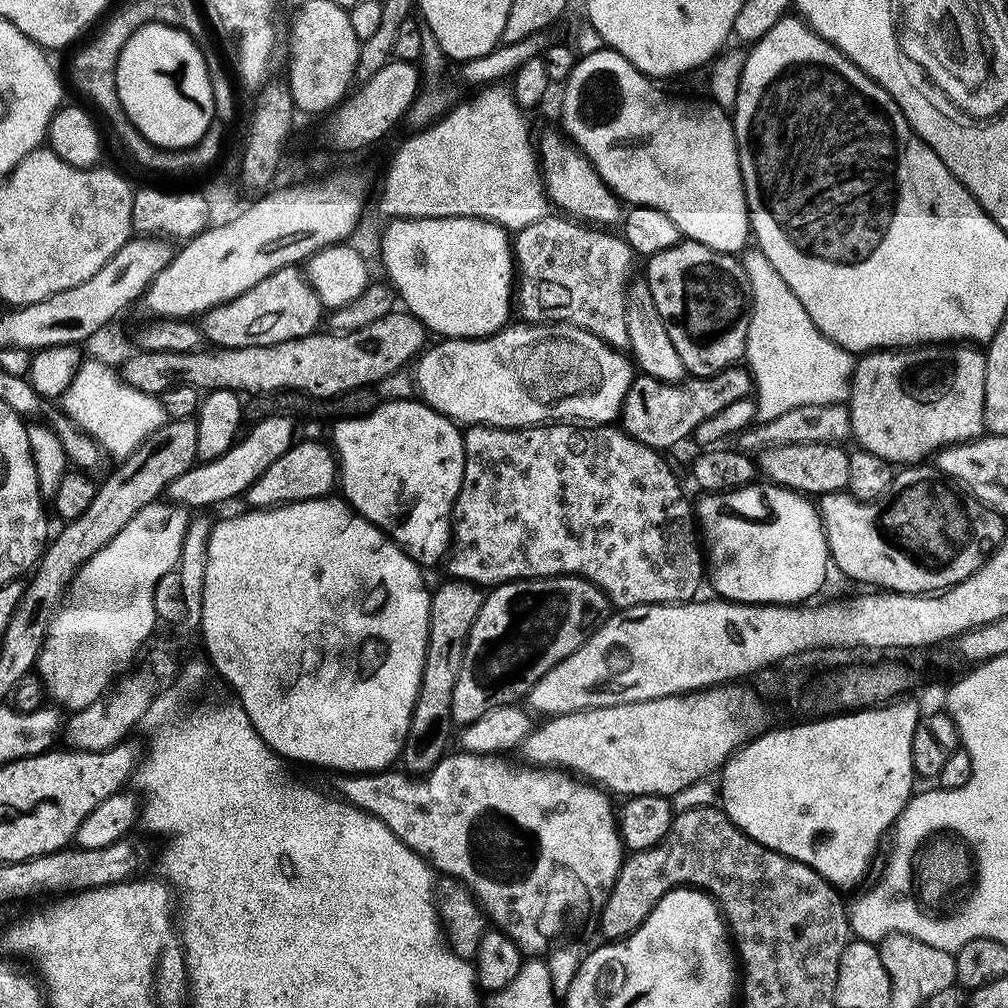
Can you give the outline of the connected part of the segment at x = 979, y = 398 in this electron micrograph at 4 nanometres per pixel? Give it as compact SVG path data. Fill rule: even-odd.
M956 342L951 346L917 346L915 348L897 348L895 350L873 350L861 355L856 361L856 369L852 375L852 394L846 401L846 407L852 419L852 436L857 440L863 451L874 454L878 458L887 460L893 466L916 466L942 448L949 448L952 444L964 444L968 440L975 440L985 431L984 427L984 391L986 390L986 356L976 346L969 346L964 342Z

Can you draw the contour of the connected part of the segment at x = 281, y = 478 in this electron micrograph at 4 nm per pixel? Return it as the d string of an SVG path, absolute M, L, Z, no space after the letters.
M304 440L293 443L281 456L252 483L246 493L247 507L274 508L282 504L293 504L299 500L322 500L338 484L338 460L333 449L327 443L319 444L316 440Z

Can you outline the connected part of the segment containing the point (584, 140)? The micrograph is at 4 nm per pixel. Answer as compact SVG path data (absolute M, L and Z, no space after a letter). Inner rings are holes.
M600 46L597 52L592 52L589 56L581 55L576 61L566 87L563 89L563 92L565 91L564 105L560 108L560 116L564 119L563 135L575 144L576 149L592 163L594 170L602 178L602 182L625 205L662 210L670 218L670 222L674 222L674 226L678 226L681 237L705 244L717 253L739 253L749 243L750 225L748 222L748 204L744 201L744 183L740 177L738 146L736 145L736 132L732 128L732 117L721 105L715 102L703 104L700 100L679 100L676 96L667 96L656 84L659 83L653 77L644 75L626 57L623 57L613 48Z

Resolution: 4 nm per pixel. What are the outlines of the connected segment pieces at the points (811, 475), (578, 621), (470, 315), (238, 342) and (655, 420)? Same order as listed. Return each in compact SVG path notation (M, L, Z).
M787 444L763 449L758 456L758 468L765 481L789 488L809 498L819 498L831 492L843 492L850 482L850 452L839 444Z
M579 574L495 585L485 595L469 630L454 682L451 723L469 725L491 707L523 701L532 686L554 665L584 644L593 627L592 619L603 617L609 608L608 597Z
M443 216L442 218L426 218L425 220L405 220L392 218L387 221L384 233L380 236L380 260L384 263L387 283L394 289L395 295L404 299L403 307L424 323L429 333L440 338L454 340L481 340L484 336L495 336L501 328L509 323L508 315L514 312L514 257L512 240L509 233L499 224L491 224L489 220L462 218L461 216Z
M293 266L262 278L262 282L258 282L238 298L203 313L203 320L204 339L217 349L264 347L267 344L311 336L321 327L322 309L320 299L308 284L305 273Z
M733 366L713 376L688 378L681 383L668 383L640 374L632 381L618 420L623 431L633 439L665 450L682 443L687 436L689 439L698 425L706 422L706 418L714 418L714 414L730 406L730 402L747 400L753 392L752 373L744 366Z

